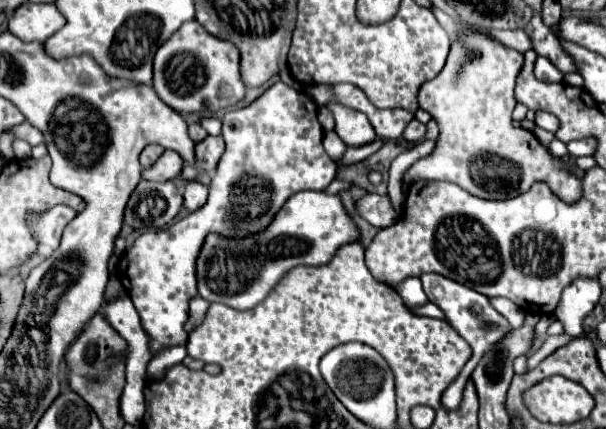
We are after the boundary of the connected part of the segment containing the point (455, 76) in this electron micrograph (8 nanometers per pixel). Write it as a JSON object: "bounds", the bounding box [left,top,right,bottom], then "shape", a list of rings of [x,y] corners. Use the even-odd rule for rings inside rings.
{"bounds":[403,33,581,203],"shape":[[[463,33],[459,41],[451,45],[451,53],[447,57],[447,63],[443,71],[431,79],[425,81],[419,87],[419,107],[429,111],[441,129],[441,135],[437,139],[437,145],[431,155],[415,161],[403,175],[403,181],[409,185],[411,181],[449,181],[471,195],[483,197],[483,199],[513,199],[521,193],[525,193],[535,181],[545,181],[551,185],[553,193],[561,197],[567,203],[573,203],[581,197],[581,181],[573,177],[565,165],[571,161],[569,157],[561,159],[561,165],[551,159],[551,155],[545,151],[545,147],[539,143],[539,139],[521,127],[513,125],[511,113],[515,109],[515,97],[513,97],[513,87],[515,87],[515,77],[523,65],[523,55],[503,47],[501,43],[493,41],[489,35],[483,33]]]}

